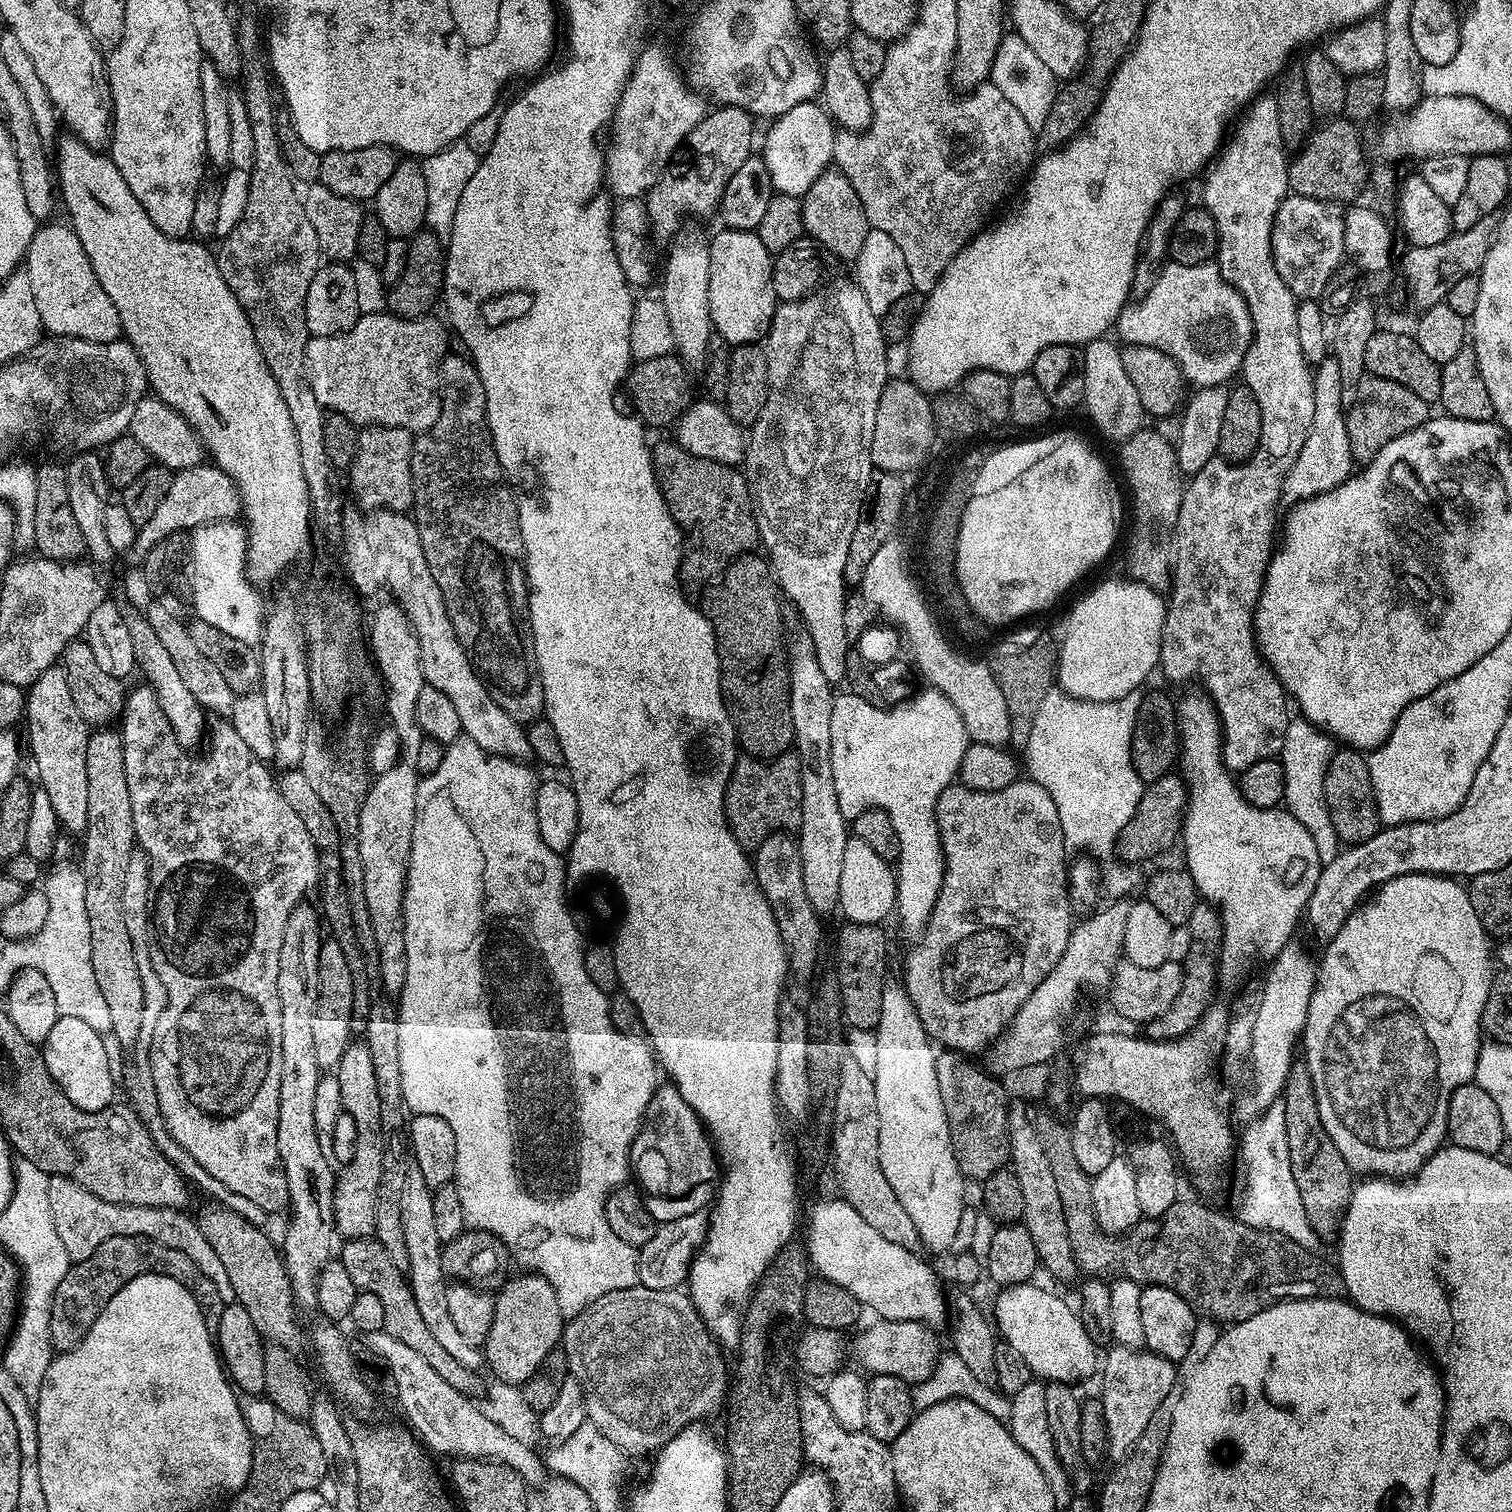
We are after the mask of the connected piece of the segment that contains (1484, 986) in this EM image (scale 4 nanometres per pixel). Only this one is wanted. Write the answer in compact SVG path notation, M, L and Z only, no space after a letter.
M1419 872L1399 876L1379 885L1374 895L1365 899L1358 910L1352 913L1335 938L1327 941L1325 948L1328 949L1324 952L1324 961L1319 961L1309 1013L1306 1014L1302 1059L1308 1063L1310 1078L1314 1078L1314 1094L1318 1094L1318 1114L1322 1114L1322 1126L1326 1126L1326 1134L1330 1134L1334 1146L1338 1146L1338 1154L1346 1158L1353 1173L1368 1178L1411 1178L1445 1143L1450 1098L1458 1086L1469 1083L1475 1077L1476 1063L1480 1057L1480 1015L1486 1006L1494 975L1494 956L1488 953L1488 940L1489 933L1484 931L1478 914L1474 914L1468 889L1459 879Z

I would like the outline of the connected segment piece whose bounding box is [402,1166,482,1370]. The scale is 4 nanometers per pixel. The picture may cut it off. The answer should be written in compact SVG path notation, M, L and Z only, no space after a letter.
M415 1166L408 1169L408 1187L404 1190L404 1209L402 1210L402 1231L406 1238L406 1258L408 1270L406 1279L414 1294L414 1302L418 1302L418 1314L426 1321L430 1334L442 1345L442 1350L450 1354L450 1358L457 1360L463 1368L479 1369L482 1364L482 1352L479 1347L466 1338L454 1327L450 1318L450 1306L446 1302L448 1284L442 1270L442 1245L434 1227L434 1210L432 1209L433 1189Z

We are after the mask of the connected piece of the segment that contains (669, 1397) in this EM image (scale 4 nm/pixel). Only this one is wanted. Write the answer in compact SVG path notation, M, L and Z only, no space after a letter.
M627 1288L626 1290L614 1290L610 1294L602 1294L586 1310L582 1310L577 1316L571 1317L564 1325L564 1339L562 1350L568 1359L568 1371L582 1386L584 1401L588 1411L588 1420L598 1428L602 1435L614 1444L614 1446L629 1457L644 1456L659 1452L662 1445L668 1440L674 1439L684 1428L692 1424L704 1422L707 1416L712 1416L716 1411L721 1411L726 1400L726 1391L730 1384L730 1372L724 1369L724 1356L721 1345L717 1343L711 1332L704 1327L704 1321L696 1312L692 1304L692 1298L684 1290L650 1290L649 1288Z

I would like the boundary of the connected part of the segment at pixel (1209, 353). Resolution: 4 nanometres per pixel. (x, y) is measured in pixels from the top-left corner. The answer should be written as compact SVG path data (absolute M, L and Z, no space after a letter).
M1212 262L1194 266L1165 263L1159 269L1154 288L1145 297L1123 308L1114 328L1115 331L1120 331L1125 345L1154 346L1170 354L1170 358L1174 358L1174 362L1178 362L1178 366L1184 371L1185 381L1196 388L1214 388L1228 382L1224 380L1230 379L1235 372L1237 375L1244 367L1244 355L1252 343L1252 315L1248 304Z

